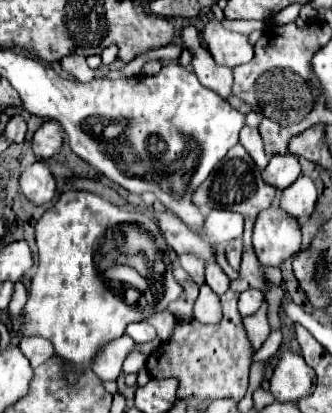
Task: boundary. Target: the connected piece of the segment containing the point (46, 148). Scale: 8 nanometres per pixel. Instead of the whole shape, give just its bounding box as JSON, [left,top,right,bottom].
[33,121,63,159]

